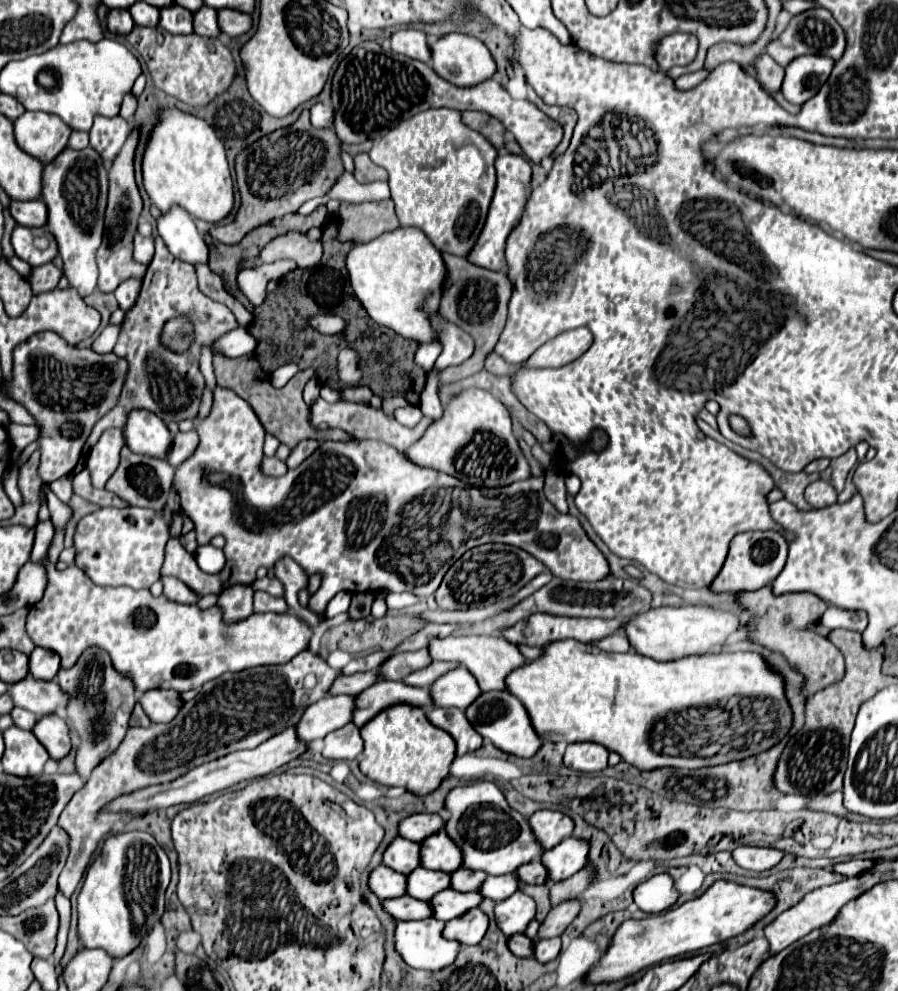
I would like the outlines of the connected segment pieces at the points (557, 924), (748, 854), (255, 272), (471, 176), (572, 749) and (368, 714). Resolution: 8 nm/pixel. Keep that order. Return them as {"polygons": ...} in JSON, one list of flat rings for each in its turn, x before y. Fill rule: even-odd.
{"polygons":[[[574,898,574,900,566,900,558,906,554,906,550,910,550,914,546,916,546,920,542,922,540,926,540,934,538,934,538,940,540,938,554,938,554,936,560,936,568,924,578,916,582,908,582,900,580,898]],[[740,846,732,852,734,862,744,868,744,870,752,870,752,872,766,872,770,868,774,868,782,858,784,852,774,850,774,848,754,848,754,846]],[[280,260,274,264,260,264,254,268,246,268,238,274,238,286,254,306,260,306,266,300,268,282,272,279,281,279,294,268,296,264,292,264,292,260]],[[450,108,426,110,400,122,376,138,368,152,372,162,390,174,388,184,400,226,420,228,440,252,462,258,470,254,486,222,496,186,496,154,496,148,464,126,460,112]],[[596,742,568,744,564,764,576,772,600,772,608,766,608,750]],[[376,682,374,686,360,692,354,700,352,722,362,728,370,718,374,718,382,708,388,708,396,702,406,702,414,706,430,704,426,688,412,688,402,682]]]}

